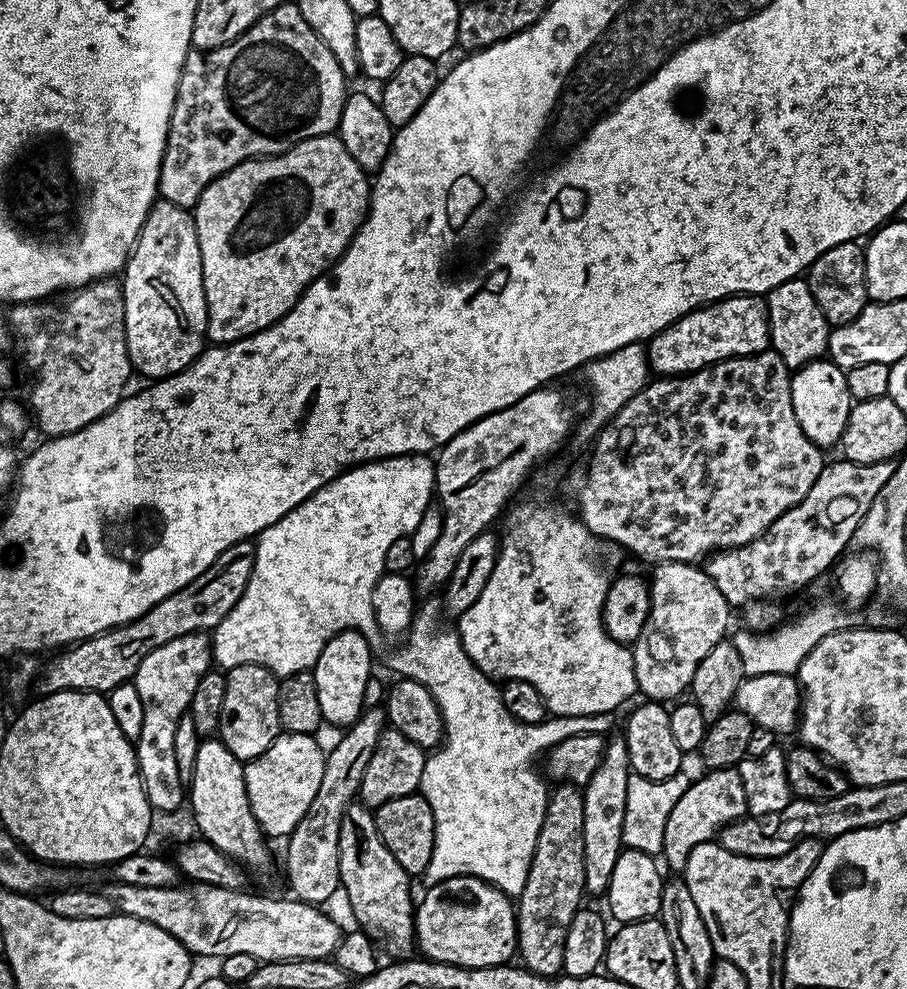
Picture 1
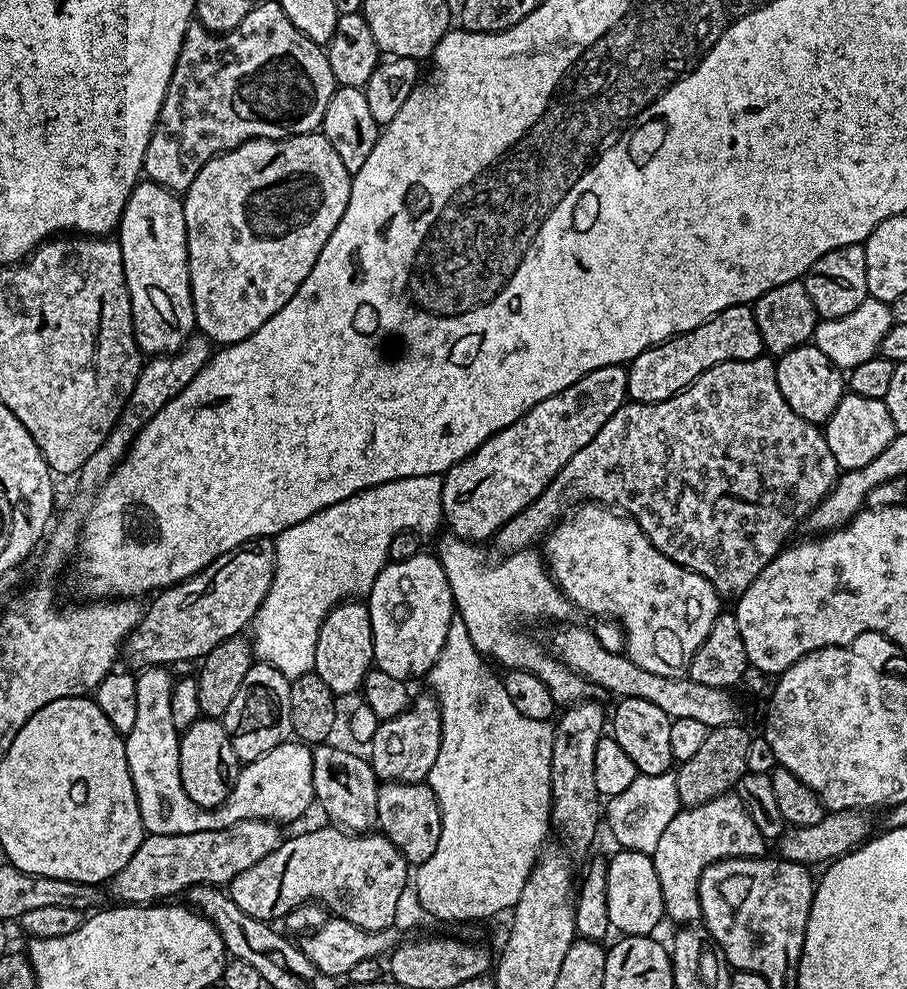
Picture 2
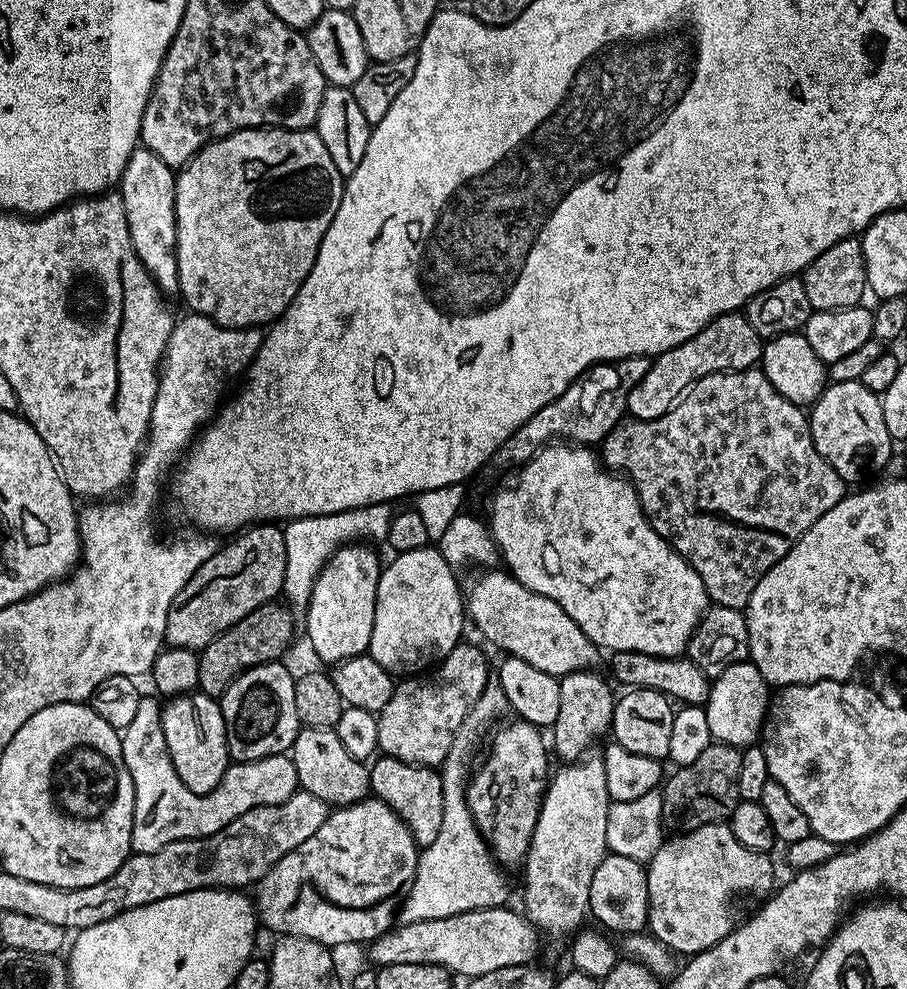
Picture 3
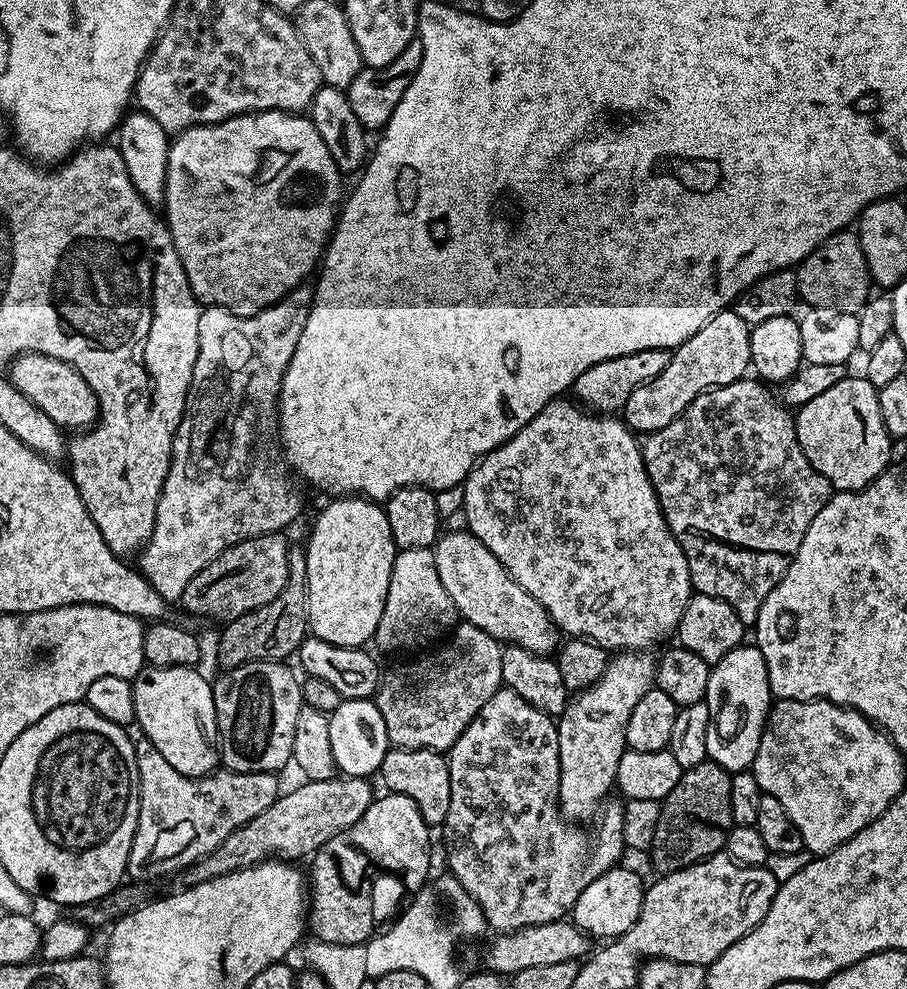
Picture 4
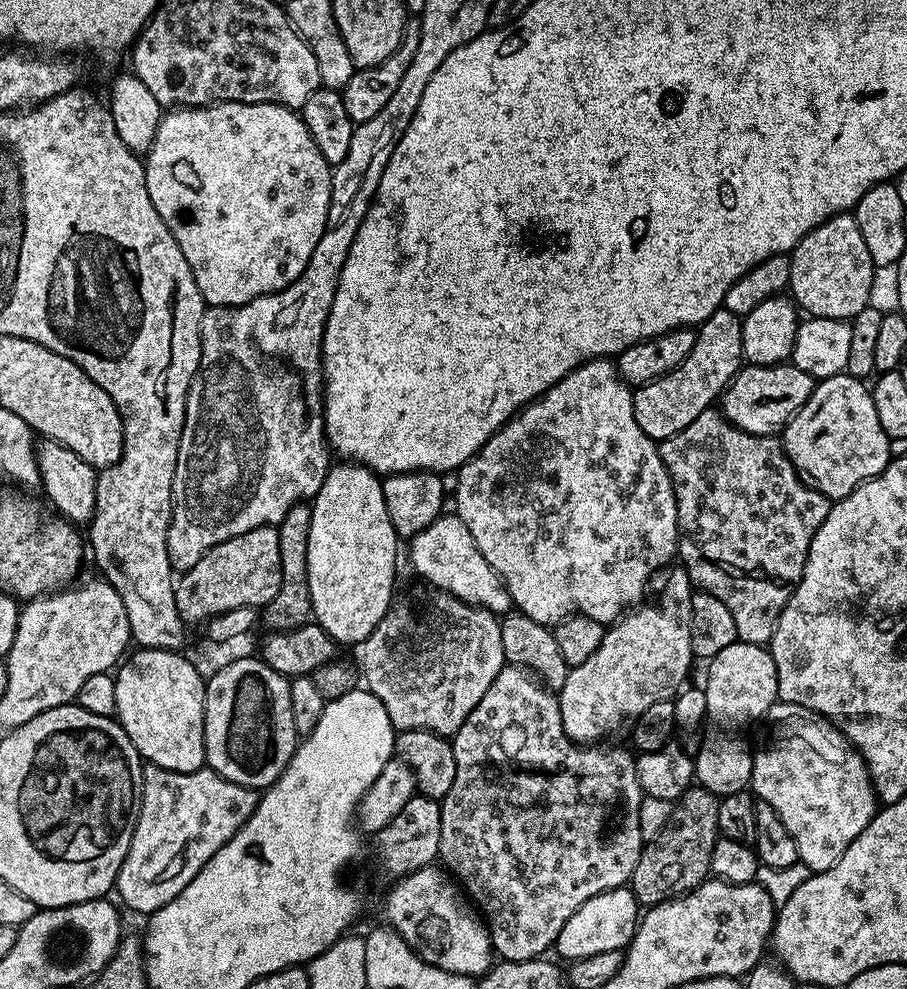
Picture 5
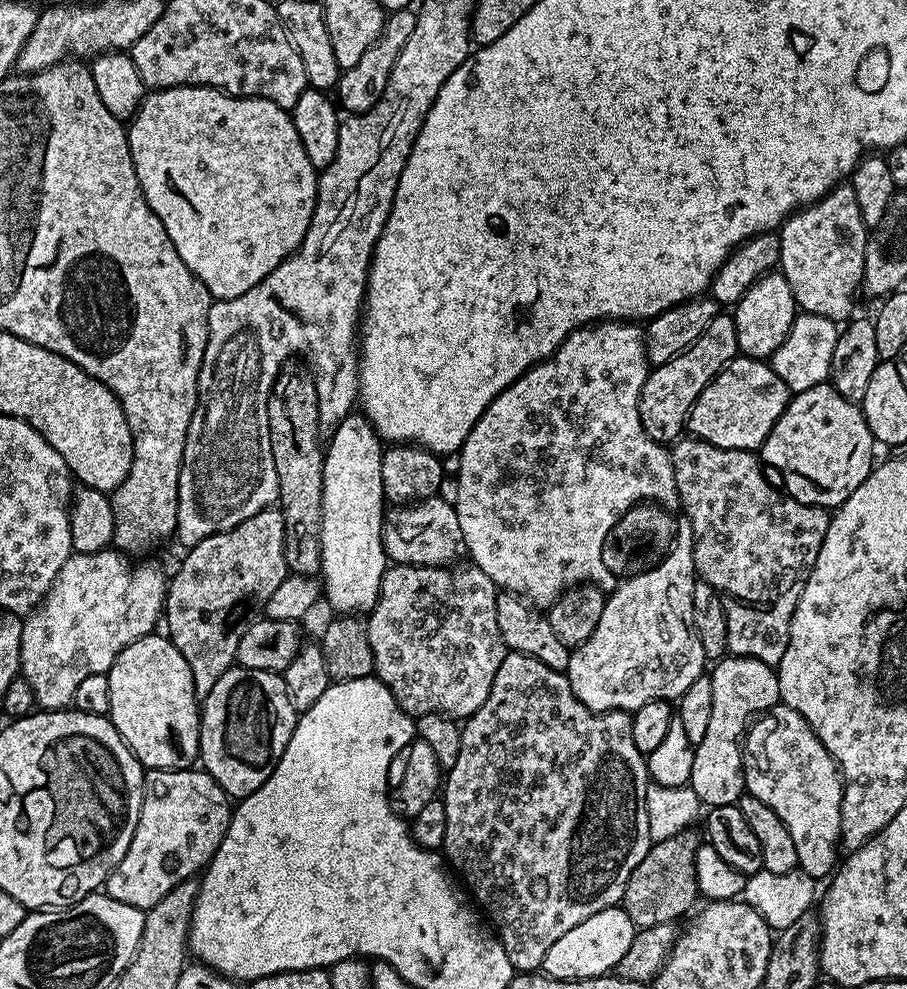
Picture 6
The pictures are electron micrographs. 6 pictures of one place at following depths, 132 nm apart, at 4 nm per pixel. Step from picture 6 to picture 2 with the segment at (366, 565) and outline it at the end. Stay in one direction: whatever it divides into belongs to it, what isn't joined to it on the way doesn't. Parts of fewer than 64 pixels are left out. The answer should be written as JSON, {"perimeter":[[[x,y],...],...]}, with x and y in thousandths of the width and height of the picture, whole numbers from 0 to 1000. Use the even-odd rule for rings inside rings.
{"perimeter":[[[388,605],[376,609],[359,621],[351,637],[351,649],[346,657],[346,677],[359,694],[379,706],[401,691],[404,681],[411,674],[412,645],[410,644],[408,621],[405,610]]]}

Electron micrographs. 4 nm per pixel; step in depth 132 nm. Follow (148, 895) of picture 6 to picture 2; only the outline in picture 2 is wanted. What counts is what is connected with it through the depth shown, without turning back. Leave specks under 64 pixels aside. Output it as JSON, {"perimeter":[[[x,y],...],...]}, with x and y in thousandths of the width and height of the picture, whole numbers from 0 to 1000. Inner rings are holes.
{"perimeter":[[[164,673],[150,684],[152,727],[148,738],[137,744],[139,770],[152,807],[160,842],[169,845],[218,843],[249,839],[268,829],[326,829],[346,813],[346,770],[344,756],[334,750],[302,754],[289,766],[275,768],[261,780],[256,799],[239,817],[218,815],[205,803],[198,786],[198,745],[187,722],[187,702],[192,691],[186,676]]]}

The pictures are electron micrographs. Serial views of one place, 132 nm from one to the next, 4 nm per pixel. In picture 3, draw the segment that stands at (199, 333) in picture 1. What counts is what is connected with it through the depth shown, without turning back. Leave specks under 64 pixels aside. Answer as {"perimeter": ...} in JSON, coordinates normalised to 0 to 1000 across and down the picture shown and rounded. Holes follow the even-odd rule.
{"perimeter":[[[152,148],[139,164],[130,193],[139,208],[139,220],[143,224],[143,237],[154,258],[154,264],[168,276],[182,296],[197,296],[198,286],[194,276],[194,180],[195,175],[174,156]]]}

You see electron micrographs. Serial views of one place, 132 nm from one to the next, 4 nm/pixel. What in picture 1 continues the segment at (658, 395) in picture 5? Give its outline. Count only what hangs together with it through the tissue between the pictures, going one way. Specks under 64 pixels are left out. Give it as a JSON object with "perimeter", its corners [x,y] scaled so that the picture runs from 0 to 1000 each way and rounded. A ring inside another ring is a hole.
{"perimeter":[[[800,299],[786,307],[766,311],[761,317],[748,322],[748,326],[734,330],[734,334],[712,348],[716,373],[728,382],[757,380],[794,364],[830,360],[846,356],[848,352],[847,308],[836,299]]]}

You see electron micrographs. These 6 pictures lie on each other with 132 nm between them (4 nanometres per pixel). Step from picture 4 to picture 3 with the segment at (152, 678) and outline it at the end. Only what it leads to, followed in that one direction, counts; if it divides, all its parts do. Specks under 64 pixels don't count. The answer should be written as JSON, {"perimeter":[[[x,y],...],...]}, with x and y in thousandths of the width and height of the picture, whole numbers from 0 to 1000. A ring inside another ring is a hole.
{"perimeter":[[[217,698],[206,704],[189,705],[180,713],[176,725],[179,742],[183,742],[183,754],[192,770],[192,779],[196,779],[196,787],[201,787],[214,803],[226,805],[235,801],[245,791],[254,771],[249,734],[241,711]]]}

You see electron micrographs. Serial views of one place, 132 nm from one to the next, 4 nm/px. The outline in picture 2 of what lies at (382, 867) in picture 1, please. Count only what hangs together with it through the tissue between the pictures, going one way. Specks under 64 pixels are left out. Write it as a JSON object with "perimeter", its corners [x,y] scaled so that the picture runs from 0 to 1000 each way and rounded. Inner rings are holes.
{"perimeter":[[[367,750],[350,752],[344,756],[346,770],[346,809],[363,825],[367,834],[374,835],[389,843],[401,843],[406,836],[415,833],[417,819],[417,799],[419,793],[415,788],[409,771]]]}

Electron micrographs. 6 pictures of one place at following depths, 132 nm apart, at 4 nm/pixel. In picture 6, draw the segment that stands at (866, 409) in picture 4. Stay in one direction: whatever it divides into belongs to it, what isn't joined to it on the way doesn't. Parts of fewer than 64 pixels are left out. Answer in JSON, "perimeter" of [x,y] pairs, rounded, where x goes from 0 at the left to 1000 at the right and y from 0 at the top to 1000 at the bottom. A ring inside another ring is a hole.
{"perimeter":[[[910,386],[874,399],[858,427],[853,427],[853,435],[849,435],[845,447],[838,450],[836,460],[848,474],[851,472],[853,476],[860,477],[861,483],[864,484],[863,496],[877,506],[921,516],[928,508],[933,508],[933,504],[937,504],[937,499],[942,499],[942,495],[946,495],[946,491],[950,491],[950,487],[955,487],[955,483],[960,479],[964,472],[961,453],[964,454],[961,436],[953,422],[951,412],[945,405],[928,402],[928,398],[924,398],[924,394],[917,391],[916,387]]]}

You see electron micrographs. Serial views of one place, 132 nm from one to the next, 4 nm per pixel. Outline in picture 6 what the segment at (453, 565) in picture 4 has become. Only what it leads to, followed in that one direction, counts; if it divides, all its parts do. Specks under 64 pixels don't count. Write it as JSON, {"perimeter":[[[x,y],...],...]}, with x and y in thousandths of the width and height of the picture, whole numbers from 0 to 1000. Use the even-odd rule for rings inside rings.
{"perimeter":[[[486,504],[462,506],[460,510],[437,512],[423,524],[423,555],[429,567],[438,570],[460,570],[471,574],[487,574],[504,569],[506,562],[513,561],[509,532],[505,532],[505,520],[497,509]]]}

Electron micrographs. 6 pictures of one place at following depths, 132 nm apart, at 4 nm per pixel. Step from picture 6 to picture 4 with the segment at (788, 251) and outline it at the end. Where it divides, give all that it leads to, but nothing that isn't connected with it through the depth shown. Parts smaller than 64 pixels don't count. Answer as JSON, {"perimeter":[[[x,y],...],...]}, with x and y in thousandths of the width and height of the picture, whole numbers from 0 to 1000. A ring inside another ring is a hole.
{"perimeter":[[[939,233],[921,235],[906,244],[892,259],[882,264],[877,277],[880,281],[881,302],[897,311],[923,311],[947,316],[964,291],[947,238]]]}

